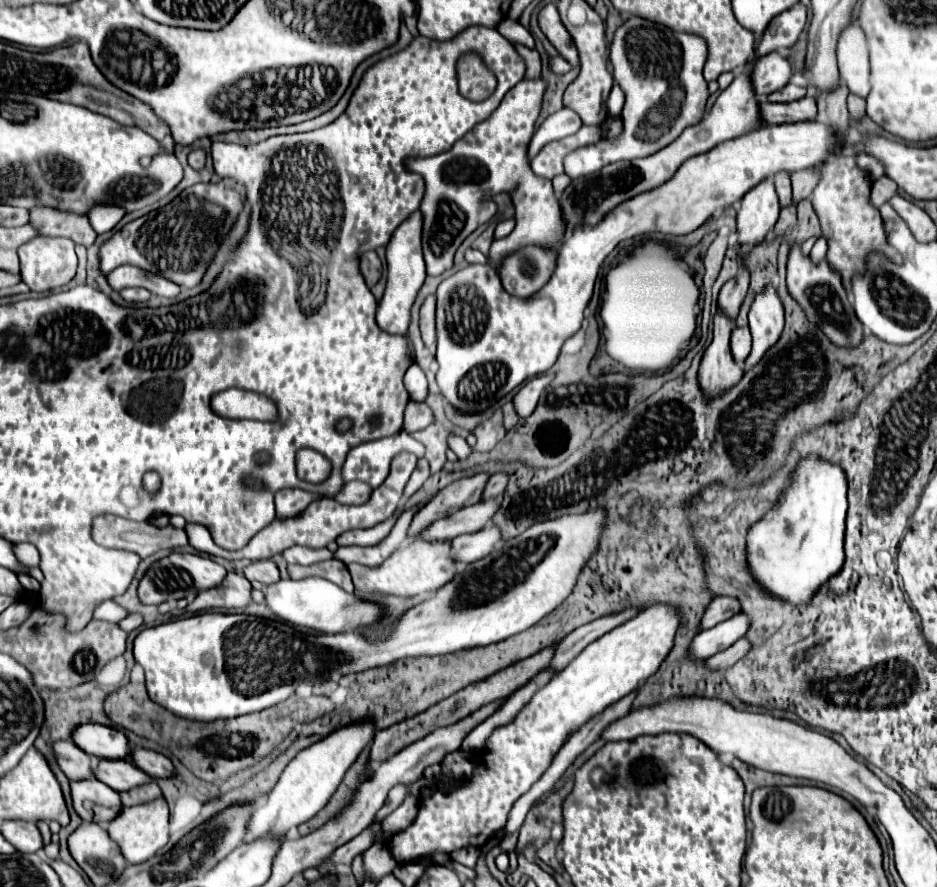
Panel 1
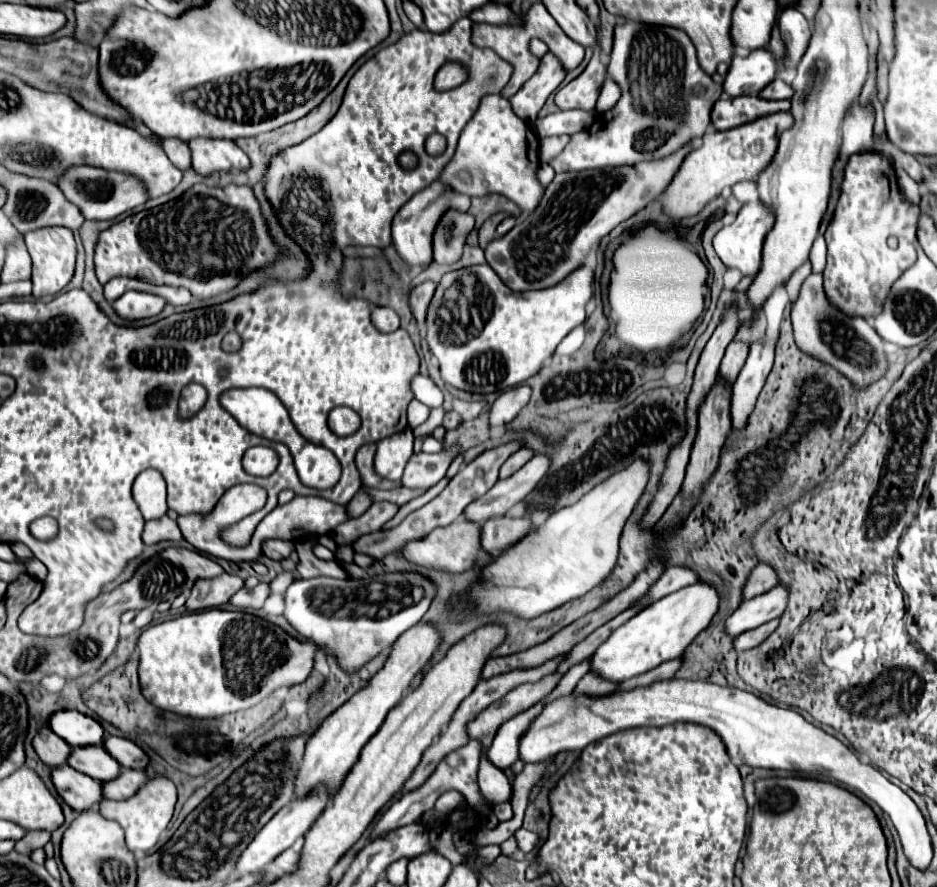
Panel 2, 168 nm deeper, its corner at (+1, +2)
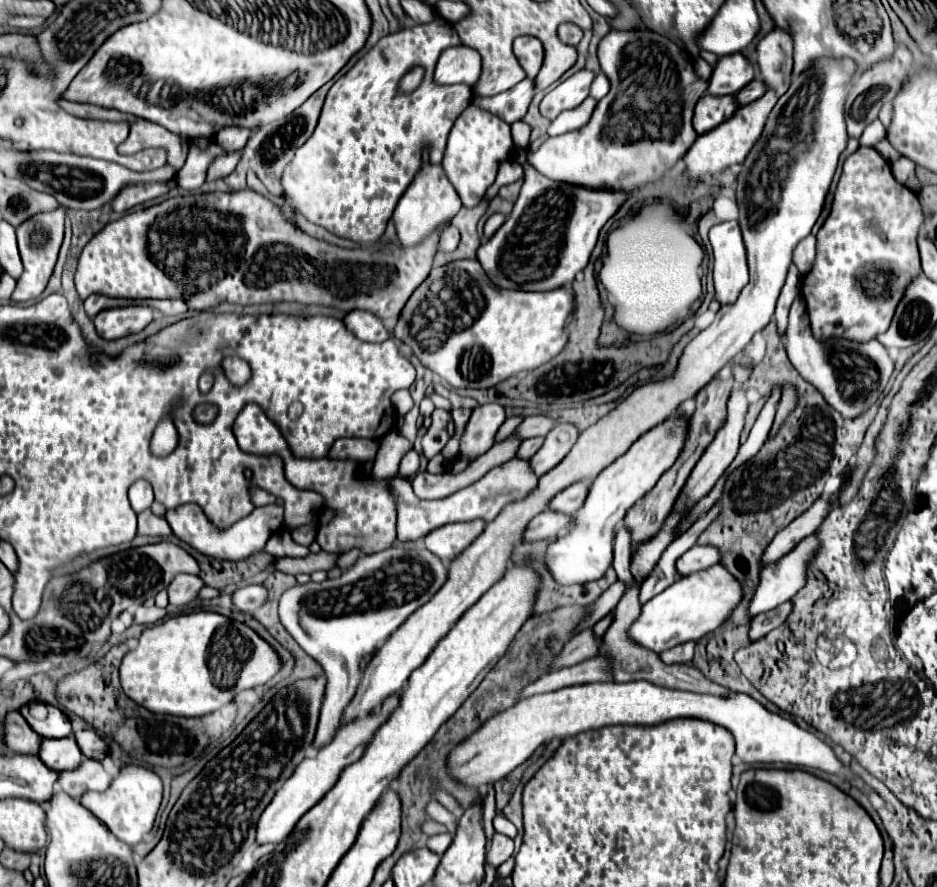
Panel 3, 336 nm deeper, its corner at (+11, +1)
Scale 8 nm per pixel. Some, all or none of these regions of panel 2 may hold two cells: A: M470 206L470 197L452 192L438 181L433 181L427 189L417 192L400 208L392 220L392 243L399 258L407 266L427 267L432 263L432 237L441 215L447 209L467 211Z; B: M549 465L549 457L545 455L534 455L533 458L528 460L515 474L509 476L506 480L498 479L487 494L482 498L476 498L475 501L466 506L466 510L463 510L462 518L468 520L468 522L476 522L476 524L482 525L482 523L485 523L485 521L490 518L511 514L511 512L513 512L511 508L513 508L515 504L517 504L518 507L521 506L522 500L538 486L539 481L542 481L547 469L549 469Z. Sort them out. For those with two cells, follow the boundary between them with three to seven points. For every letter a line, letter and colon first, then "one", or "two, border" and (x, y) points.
A: one
B: one

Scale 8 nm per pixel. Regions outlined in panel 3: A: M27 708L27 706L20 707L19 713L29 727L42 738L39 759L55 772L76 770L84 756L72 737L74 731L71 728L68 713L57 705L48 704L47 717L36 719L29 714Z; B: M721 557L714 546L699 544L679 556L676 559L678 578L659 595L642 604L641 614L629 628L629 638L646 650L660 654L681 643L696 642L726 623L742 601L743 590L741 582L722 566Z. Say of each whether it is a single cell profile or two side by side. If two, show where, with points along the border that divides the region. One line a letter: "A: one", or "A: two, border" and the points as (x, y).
A: two, border (71, 736), (56, 738), (42, 738)
B: two, border (719, 562), (717, 561), (707, 568), (686, 575), (679, 575)

